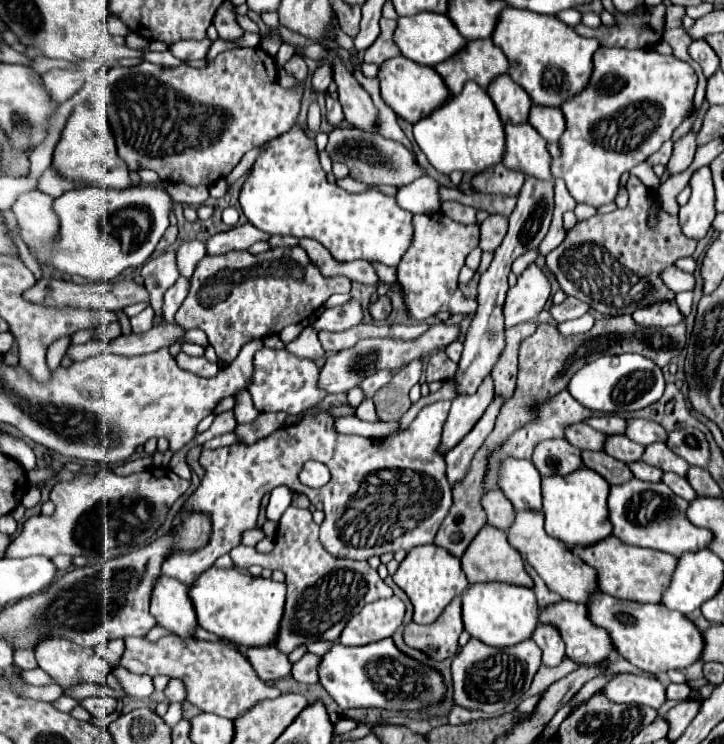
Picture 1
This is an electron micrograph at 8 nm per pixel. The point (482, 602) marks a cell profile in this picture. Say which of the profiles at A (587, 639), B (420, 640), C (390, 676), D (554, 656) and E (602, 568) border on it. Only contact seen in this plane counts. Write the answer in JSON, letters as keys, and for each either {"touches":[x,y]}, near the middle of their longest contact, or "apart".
{"A":{"touches":[537,613]},"B":{"touches":[460,613]},"C":"apart","D":{"touches":[534,630]},"E":"apart"}

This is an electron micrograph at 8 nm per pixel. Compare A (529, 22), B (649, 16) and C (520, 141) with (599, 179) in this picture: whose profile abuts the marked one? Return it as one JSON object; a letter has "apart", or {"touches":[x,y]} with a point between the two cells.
{"A":{"touches":[588,80]},"B":{"touches":[625,47]},"C":{"touches":[549,169]}}

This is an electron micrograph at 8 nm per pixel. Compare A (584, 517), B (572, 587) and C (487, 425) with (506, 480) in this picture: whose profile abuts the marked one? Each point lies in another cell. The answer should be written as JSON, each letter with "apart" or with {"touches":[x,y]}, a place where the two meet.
{"A":{"touches":[541,493]},"B":{"touches":[528,509]},"C":"apart"}

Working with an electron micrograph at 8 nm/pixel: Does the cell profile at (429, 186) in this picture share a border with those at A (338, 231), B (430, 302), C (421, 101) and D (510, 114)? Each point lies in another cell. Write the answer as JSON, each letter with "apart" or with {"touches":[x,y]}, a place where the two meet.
{"A":{"touches":[402,207]},"B":{"touches":[428,212]},"C":"apart","D":"apart"}

